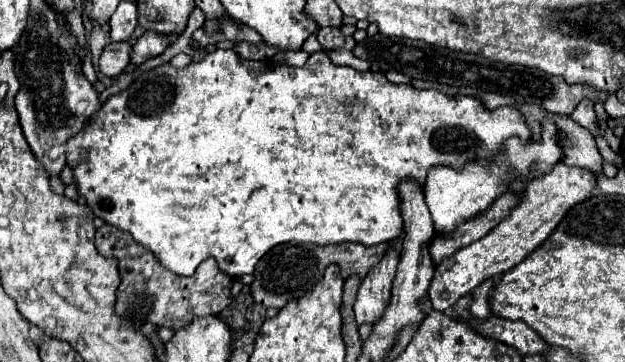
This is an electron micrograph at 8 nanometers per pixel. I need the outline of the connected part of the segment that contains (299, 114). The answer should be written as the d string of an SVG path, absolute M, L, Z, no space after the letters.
M213 50L205 54L203 60L191 62L187 68L173 68L169 64L157 66L141 74L123 94L111 96L103 108L91 116L89 124L65 142L67 166L73 170L79 194L85 198L87 206L103 222L129 232L141 246L153 252L161 266L177 276L193 276L195 268L207 260L215 258L219 268L229 276L253 274L255 264L261 256L277 244L297 240L313 244L339 244L339 242L359 242L365 246L381 244L397 238L403 232L403 220L399 212L397 184L403 178L415 178L423 184L431 166L445 164L461 168L467 160L489 158L503 150L503 142L509 136L519 136L523 140L531 138L529 126L515 108L487 110L477 98L457 96L449 98L439 90L415 90L409 84L393 84L381 72L359 72L349 66L335 66L327 54L315 52L301 68L291 68L285 64L275 64L271 60L243 60L233 50Z

